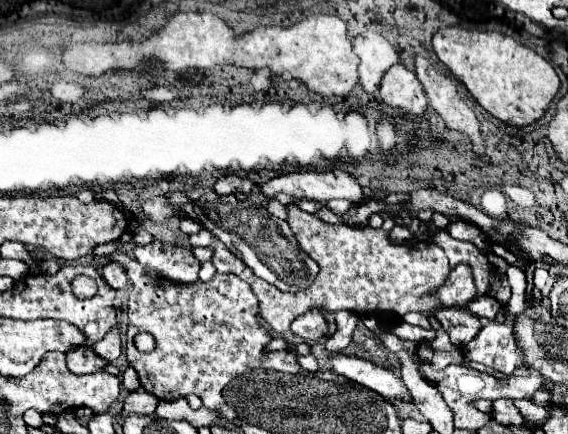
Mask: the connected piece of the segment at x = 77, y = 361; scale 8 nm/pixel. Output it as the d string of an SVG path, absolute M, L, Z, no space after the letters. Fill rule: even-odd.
M91 347L89 349L75 349L67 353L67 367L73 373L97 373L109 365L107 359L99 357Z

